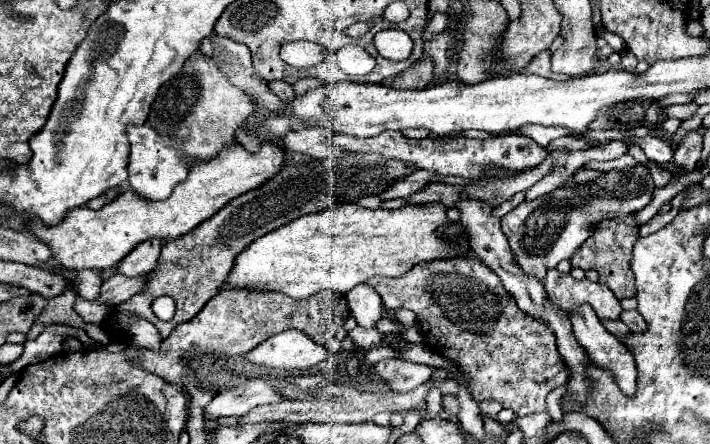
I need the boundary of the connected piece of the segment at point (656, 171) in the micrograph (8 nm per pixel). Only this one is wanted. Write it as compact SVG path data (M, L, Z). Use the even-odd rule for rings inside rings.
M648 162L646 168L648 168L648 172L652 174L656 188L662 188L662 186L666 186L666 184L672 180L672 174L670 174L666 168L662 168L660 164L656 164L656 162Z

